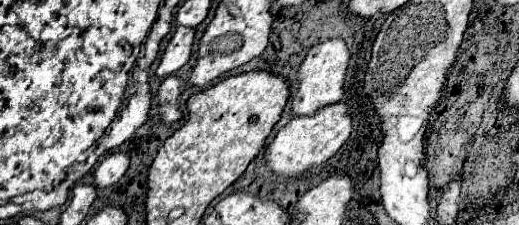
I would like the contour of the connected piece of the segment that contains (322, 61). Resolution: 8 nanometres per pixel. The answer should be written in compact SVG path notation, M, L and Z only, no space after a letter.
M330 38L326 42L312 46L298 72L300 86L292 100L292 114L308 116L308 114L318 112L318 108L326 104L338 102L344 96L344 76L348 70L348 62L350 62L350 50L342 38Z

